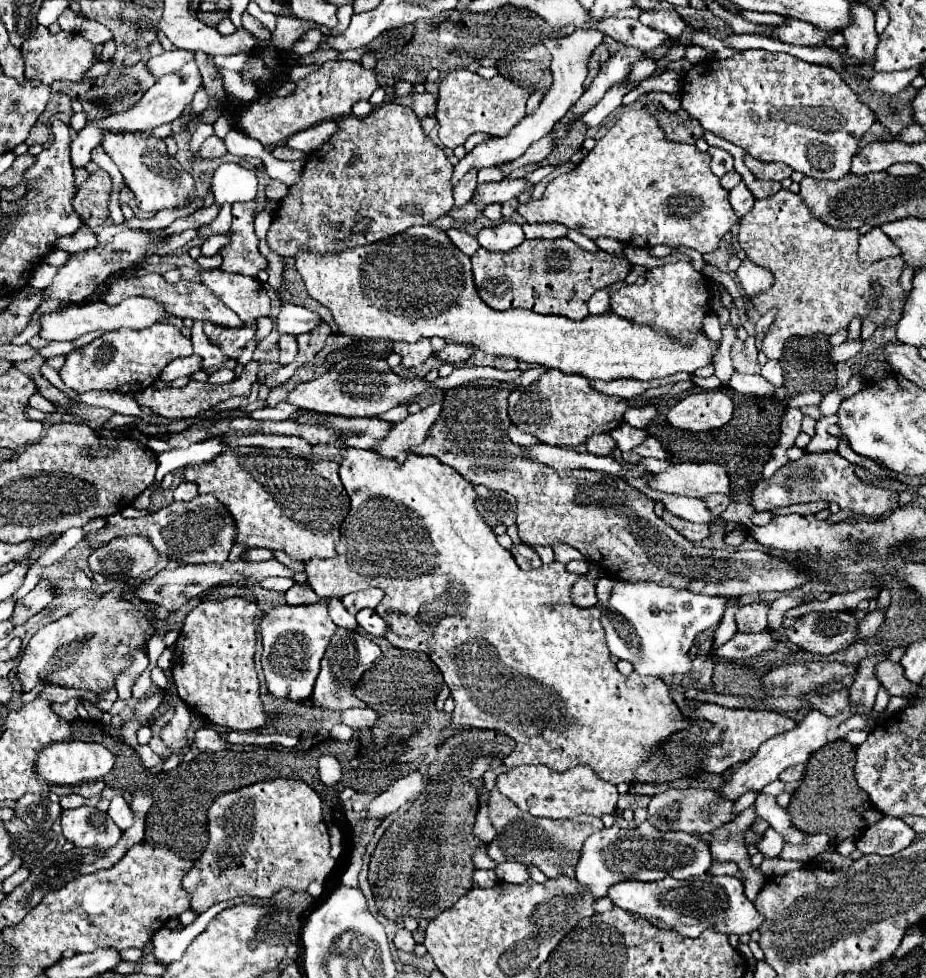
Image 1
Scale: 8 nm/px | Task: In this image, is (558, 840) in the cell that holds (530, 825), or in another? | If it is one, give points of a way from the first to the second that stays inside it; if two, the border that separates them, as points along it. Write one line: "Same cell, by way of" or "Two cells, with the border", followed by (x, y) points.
Same cell, by way of (541, 839)

